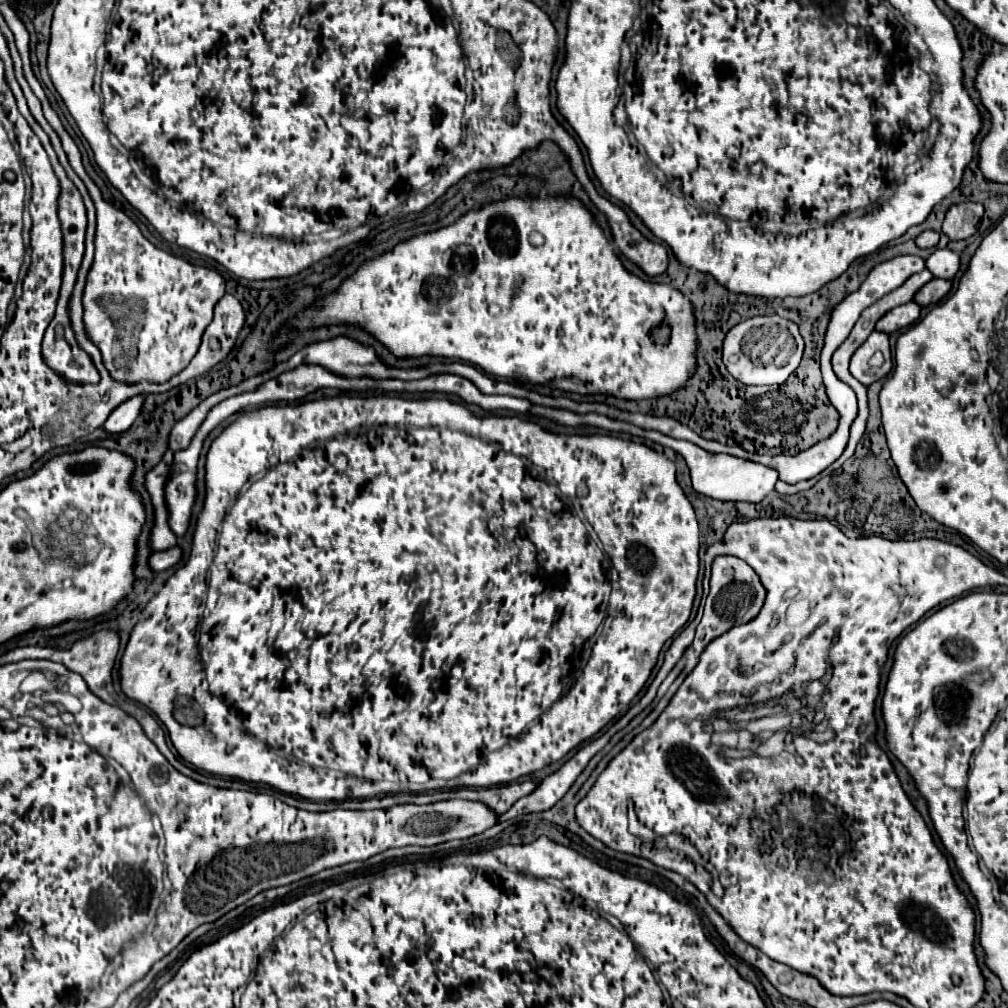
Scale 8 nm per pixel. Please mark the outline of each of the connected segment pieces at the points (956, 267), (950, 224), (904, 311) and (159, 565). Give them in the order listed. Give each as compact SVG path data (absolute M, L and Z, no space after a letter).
M936 249L926 259L926 267L940 279L952 279L960 271L960 255L950 249Z
M958 203L958 205L952 205L948 209L948 213L946 213L942 231L952 241L968 239L970 235L974 235L978 231L982 215L984 215L982 203Z
M914 301L906 303L906 305L900 305L892 311L888 311L878 323L876 323L876 329L878 331L884 331L884 333L894 333L896 329L904 329L904 327L910 327L912 323L916 323L920 319L920 311L922 307Z
M172 547L172 549L166 549L166 551L156 551L150 557L150 567L154 571L166 571L166 569L174 567L176 563L180 563L180 559L182 559L182 549L180 547Z

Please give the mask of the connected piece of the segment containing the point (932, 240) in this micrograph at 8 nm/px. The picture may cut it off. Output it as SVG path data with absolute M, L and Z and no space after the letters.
M922 231L918 237L916 237L916 245L926 249L926 247L936 247L938 245L938 239L940 235L936 231Z

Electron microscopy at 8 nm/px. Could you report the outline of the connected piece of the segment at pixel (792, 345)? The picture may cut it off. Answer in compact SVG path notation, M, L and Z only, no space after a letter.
M778 315L752 317L738 327L732 327L724 339L722 359L728 371L746 385L782 385L800 365L804 353L804 339L796 323Z

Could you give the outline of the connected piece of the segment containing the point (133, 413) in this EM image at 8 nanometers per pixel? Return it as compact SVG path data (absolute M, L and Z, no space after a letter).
M134 395L132 399L124 401L120 407L116 407L110 413L110 417L104 423L104 429L110 431L110 433L126 431L138 419L138 415L142 411L142 405L144 405L144 399L146 399L144 395Z

